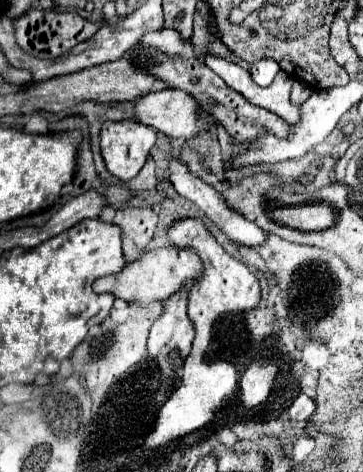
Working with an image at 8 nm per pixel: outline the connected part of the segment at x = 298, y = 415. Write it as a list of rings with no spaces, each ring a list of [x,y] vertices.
[[[298,395],[287,409],[287,414],[291,421],[307,421],[311,417],[311,413],[315,411],[315,403],[309,395]]]

